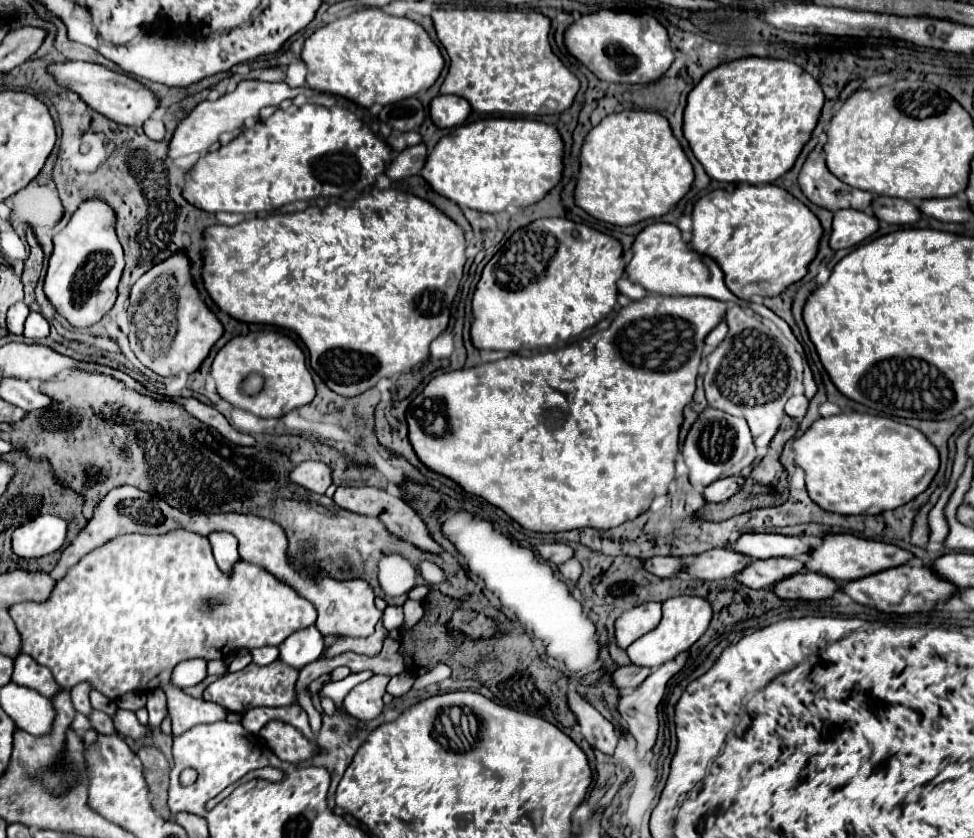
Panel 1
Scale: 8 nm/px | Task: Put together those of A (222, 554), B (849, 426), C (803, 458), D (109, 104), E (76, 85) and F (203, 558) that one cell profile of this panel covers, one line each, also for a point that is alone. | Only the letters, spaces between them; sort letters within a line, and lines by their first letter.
A
B C
D E
F

